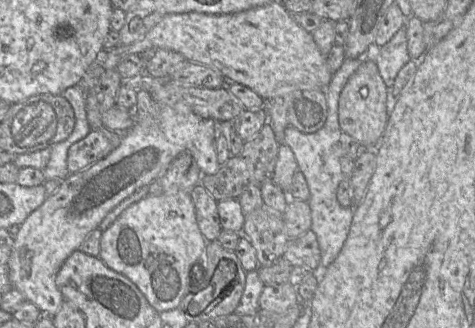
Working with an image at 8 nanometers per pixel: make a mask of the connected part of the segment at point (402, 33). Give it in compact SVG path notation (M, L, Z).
M401 27L395 35L383 46L372 43L368 48L366 58L373 58L379 73L387 87L394 84L399 70L409 61L407 35L405 27Z

